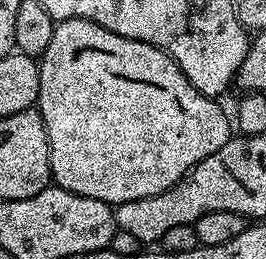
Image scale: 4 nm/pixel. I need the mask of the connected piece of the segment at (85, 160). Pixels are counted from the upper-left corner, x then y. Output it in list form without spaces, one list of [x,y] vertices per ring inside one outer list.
[[[63,20],[55,27],[52,42],[48,50],[40,58],[40,94],[38,95],[37,110],[44,118],[44,126],[48,134],[50,147],[50,175],[53,183],[59,188],[67,188],[72,194],[80,194],[84,198],[96,198],[100,202],[117,206],[124,202],[136,202],[136,198],[152,198],[152,194],[160,194],[168,190],[187,172],[194,169],[195,164],[204,162],[208,154],[216,154],[220,146],[228,139],[226,120],[218,116],[219,101],[214,98],[203,98],[194,87],[187,84],[186,77],[181,75],[176,62],[168,54],[157,51],[151,44],[132,42],[123,36],[112,36],[91,20]]]

